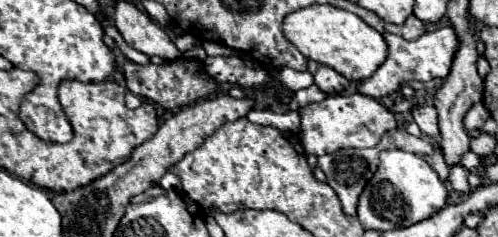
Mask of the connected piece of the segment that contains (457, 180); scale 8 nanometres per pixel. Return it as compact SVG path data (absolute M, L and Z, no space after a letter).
M456 163L456 165L450 165L450 177L448 177L448 183L452 185L452 189L456 189L458 193L468 193L470 191L470 185L466 181L466 175L468 171Z

